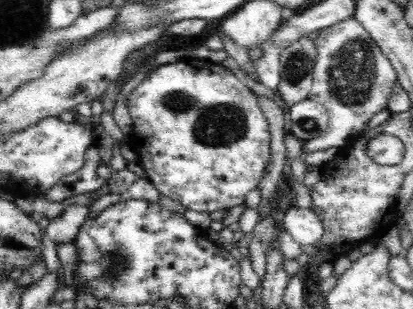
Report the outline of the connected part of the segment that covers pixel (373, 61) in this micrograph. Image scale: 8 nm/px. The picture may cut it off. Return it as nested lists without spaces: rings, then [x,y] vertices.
[[[354,17],[323,28],[314,43],[317,59],[313,68],[313,83],[307,97],[324,105],[329,120],[327,129],[320,136],[306,141],[305,154],[320,152],[332,146],[341,149],[348,145],[360,135],[364,124],[374,118],[374,114],[386,108],[397,81],[390,59]]]

